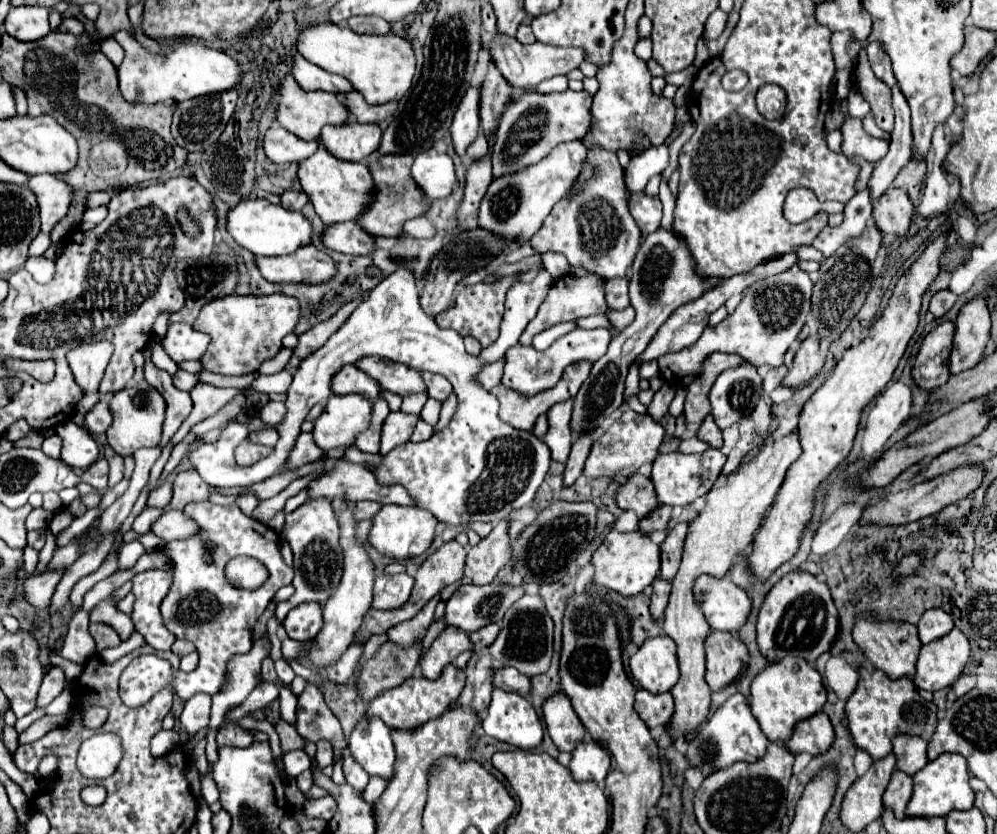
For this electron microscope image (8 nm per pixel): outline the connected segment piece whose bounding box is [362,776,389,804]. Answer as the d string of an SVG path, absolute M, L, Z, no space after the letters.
M370 777L369 783L363 791L363 798L368 803L375 803L384 792L389 781L380 777Z

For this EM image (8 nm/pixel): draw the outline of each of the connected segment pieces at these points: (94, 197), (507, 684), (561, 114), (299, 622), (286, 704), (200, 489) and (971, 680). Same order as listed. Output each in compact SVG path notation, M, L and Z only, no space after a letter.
M98 191L98 193L90 193L88 197L88 209L90 207L102 207L102 205L108 205L112 199L110 193L104 193L104 191Z
M512 667L498 669L498 673L494 677L494 685L498 689L512 691L512 693L518 693L522 697L530 697L530 691L532 691L530 677L524 677L522 673L516 673L516 669L512 669Z
M566 89L562 93L546 95L538 91L522 93L514 103L506 107L506 113L500 119L492 155L494 177L502 177L504 173L514 173L532 163L538 163L562 141L574 141L584 137L592 123L590 107L592 95L588 91Z
M304 603L292 609L284 621L284 629L290 639L312 641L322 625L322 607L316 603Z
M286 687L280 689L280 715L290 725L296 725L296 705L298 705L298 699L290 693L290 689Z
M196 471L180 473L174 481L174 497L170 501L172 509L184 509L192 501L206 501L210 487L196 475Z
M962 675L948 691L948 701L956 701L958 697L966 695L970 689L974 689L976 685L976 677L974 675Z

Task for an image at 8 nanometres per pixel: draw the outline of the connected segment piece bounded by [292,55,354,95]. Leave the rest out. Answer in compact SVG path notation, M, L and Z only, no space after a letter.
M296 55L294 67L292 67L292 75L298 81L298 85L306 91L330 91L336 95L346 95L350 91L354 91L352 83L340 75L332 75L328 71L324 71L322 67L316 67L314 63L306 61L302 55Z

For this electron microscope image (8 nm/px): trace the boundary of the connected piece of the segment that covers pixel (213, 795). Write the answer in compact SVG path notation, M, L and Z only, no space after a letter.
M206 773L201 780L201 795L209 806L219 800L220 793L210 773Z

